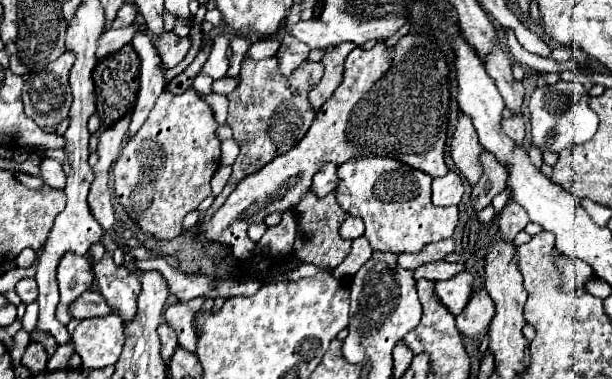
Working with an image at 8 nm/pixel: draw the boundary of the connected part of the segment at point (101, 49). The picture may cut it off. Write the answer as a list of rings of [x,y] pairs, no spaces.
[[[139,16],[139,20],[135,20],[133,24],[129,24],[127,28],[123,28],[123,32],[119,32],[119,30],[115,30],[115,28],[111,28],[111,30],[107,30],[101,38],[99,38],[99,46],[97,46],[97,62],[99,60],[103,60],[105,56],[109,56],[109,54],[113,54],[113,52],[117,52],[119,48],[123,48],[125,44],[129,44],[131,42],[131,32],[135,32],[135,28],[143,28],[143,30],[147,30],[147,26],[143,26],[143,18]]]

